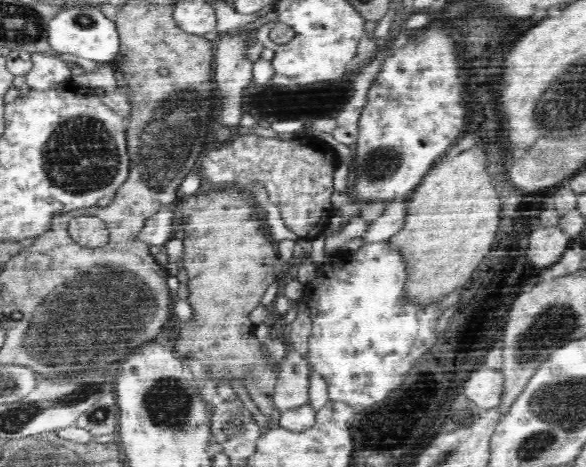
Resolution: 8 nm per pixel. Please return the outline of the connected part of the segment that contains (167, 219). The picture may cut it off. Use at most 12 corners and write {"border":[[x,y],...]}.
{"border":[[161,206],[142,227],[138,239],[147,246],[172,240],[173,211]]}

